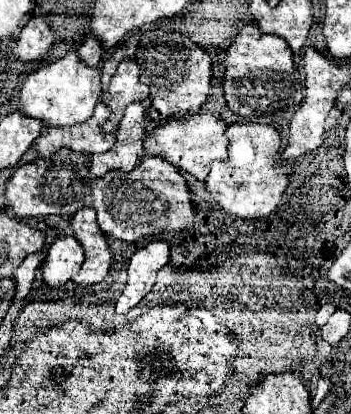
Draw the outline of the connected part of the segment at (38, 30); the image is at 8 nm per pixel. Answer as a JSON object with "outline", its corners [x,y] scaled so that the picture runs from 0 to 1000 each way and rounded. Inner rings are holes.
{"outline":[[[91,41],[57,75],[46,109],[48,140],[91,150],[137,128],[154,104],[154,85],[120,41]]]}

